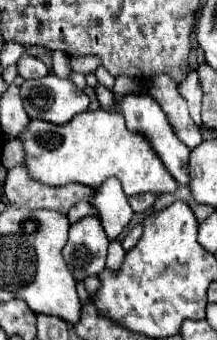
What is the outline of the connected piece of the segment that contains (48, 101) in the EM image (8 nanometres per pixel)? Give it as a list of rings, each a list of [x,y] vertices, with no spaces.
[[[57,75],[25,81],[21,87],[21,99],[31,119],[41,119],[55,125],[69,123],[75,115],[87,111],[91,103],[73,81],[59,79]]]

